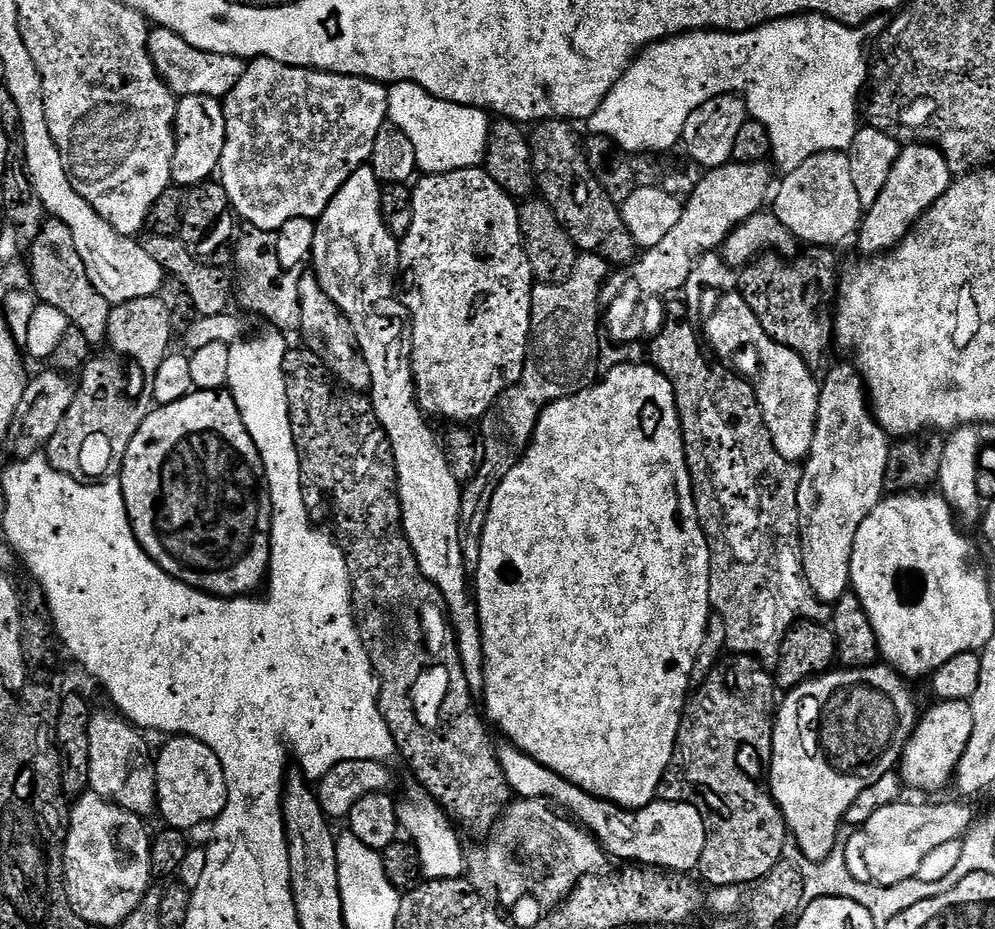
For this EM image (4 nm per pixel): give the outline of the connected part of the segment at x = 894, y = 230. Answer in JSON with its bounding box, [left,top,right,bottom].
[856,144,954,256]

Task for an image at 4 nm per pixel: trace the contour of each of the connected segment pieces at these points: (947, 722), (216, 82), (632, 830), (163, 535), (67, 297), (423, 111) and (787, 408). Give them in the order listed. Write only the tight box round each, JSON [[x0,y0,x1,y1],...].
[[898,700,974,792],[148,26,246,98],[498,742,708,874],[118,390,272,598],[30,218,113,346],[388,84,490,174],[702,290,820,461]]

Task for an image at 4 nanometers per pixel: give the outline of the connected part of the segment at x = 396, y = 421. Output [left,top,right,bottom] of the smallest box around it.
[310,166,484,690]

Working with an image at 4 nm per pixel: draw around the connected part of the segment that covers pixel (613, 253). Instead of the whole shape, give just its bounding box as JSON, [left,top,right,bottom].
[529,119,634,266]

